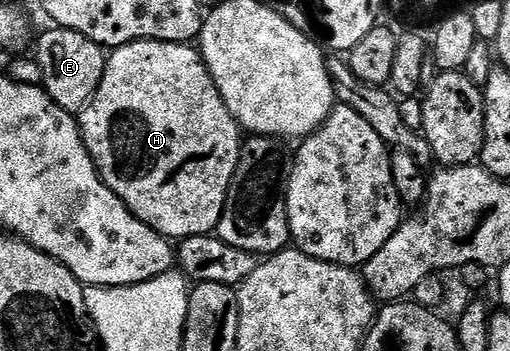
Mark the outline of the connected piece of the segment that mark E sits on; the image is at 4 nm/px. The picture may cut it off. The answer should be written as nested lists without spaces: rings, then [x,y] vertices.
[[[53,26],[50,29],[50,32],[42,34],[35,53],[35,59],[43,70],[43,87],[63,111],[80,113],[80,108],[92,101],[105,77],[106,49],[70,28]]]

